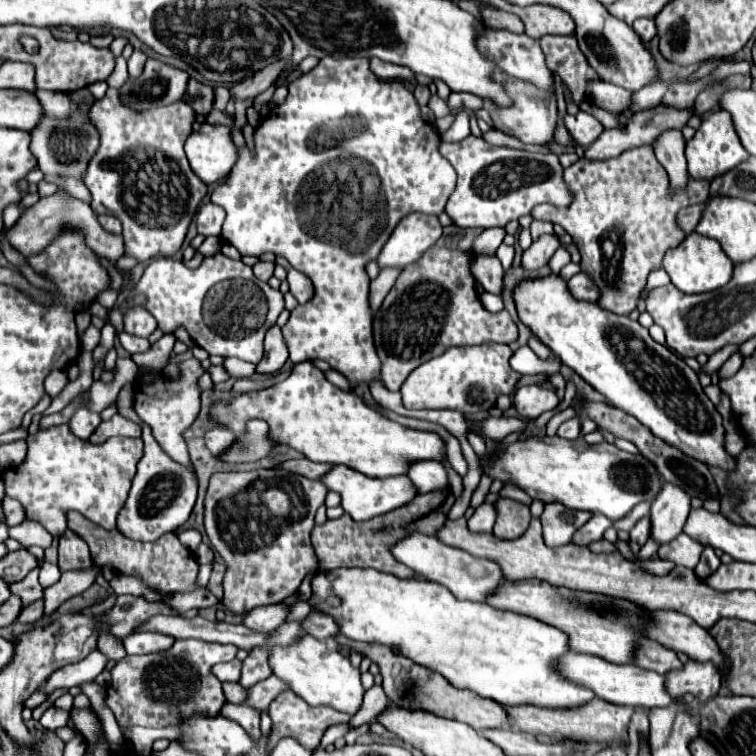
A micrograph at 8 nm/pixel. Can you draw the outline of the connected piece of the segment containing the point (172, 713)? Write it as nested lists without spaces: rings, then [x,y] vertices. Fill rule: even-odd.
[[[195,638],[175,640],[173,648],[161,654],[145,654],[145,656],[125,656],[111,668],[111,686],[107,688],[107,706],[113,710],[117,722],[121,726],[149,726],[149,728],[165,728],[175,724],[181,716],[189,716],[193,712],[205,712],[215,716],[225,704],[225,694],[221,682],[211,674],[211,666],[217,662],[229,662],[237,654],[237,646],[233,644],[211,644]]]

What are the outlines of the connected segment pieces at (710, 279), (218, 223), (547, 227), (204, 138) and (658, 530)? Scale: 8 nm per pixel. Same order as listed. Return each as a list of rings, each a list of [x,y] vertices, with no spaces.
[[[697,232],[687,234],[685,242],[679,242],[679,246],[675,246],[673,250],[667,250],[663,258],[663,268],[671,276],[671,282],[687,294],[717,290],[725,286],[733,276],[733,262],[729,262],[729,256],[721,250],[721,246],[713,242],[713,238],[705,238]]]
[[[205,202],[197,212],[197,232],[203,236],[219,236],[225,220],[225,210],[211,202]]]
[[[533,220],[530,225],[530,233],[533,241],[542,234],[555,234],[552,223],[539,220]]]
[[[201,124],[185,142],[185,154],[193,172],[207,184],[223,180],[237,160],[237,146],[231,138],[231,126]]]
[[[663,482],[661,494],[651,504],[651,536],[661,544],[671,542],[677,534],[681,534],[687,514],[691,510],[691,496],[685,494],[679,486],[671,482]]]

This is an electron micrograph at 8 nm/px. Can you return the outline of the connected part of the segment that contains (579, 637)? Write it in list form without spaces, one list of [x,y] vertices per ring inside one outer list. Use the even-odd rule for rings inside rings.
[[[505,580],[501,590],[497,590],[497,594],[489,594],[487,604],[501,610],[521,612],[525,616],[551,624],[569,636],[569,650],[593,654],[615,664],[631,662],[635,642],[645,638],[643,634],[639,634],[643,624],[647,624],[645,610],[641,606],[621,598],[557,588],[541,580],[521,580],[521,582]]]

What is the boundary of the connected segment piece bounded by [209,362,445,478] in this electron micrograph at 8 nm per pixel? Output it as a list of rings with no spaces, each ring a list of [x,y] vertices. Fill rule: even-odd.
[[[311,362],[297,364],[285,382],[279,382],[269,390],[247,392],[233,396],[231,400],[213,402],[209,418],[235,434],[245,430],[249,418],[261,418],[269,424],[269,436],[277,444],[291,446],[313,462],[345,464],[351,470],[373,478],[405,474],[415,460],[441,462],[445,456],[445,442],[437,434],[413,430],[385,418],[365,406],[353,392],[343,392],[327,382],[323,372]]]

